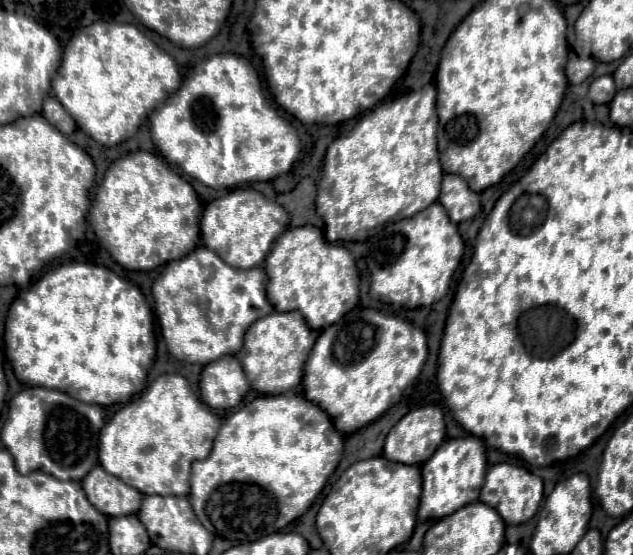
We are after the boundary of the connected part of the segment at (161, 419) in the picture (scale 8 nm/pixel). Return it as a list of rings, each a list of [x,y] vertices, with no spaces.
[[[178,373],[160,375],[148,389],[140,393],[130,405],[124,405],[104,427],[100,433],[98,457],[100,465],[114,477],[122,479],[130,487],[138,489],[144,495],[188,495],[190,485],[190,465],[196,459],[206,459],[212,441],[220,429],[220,419],[210,411],[206,403],[202,403],[190,389],[188,381]]]

